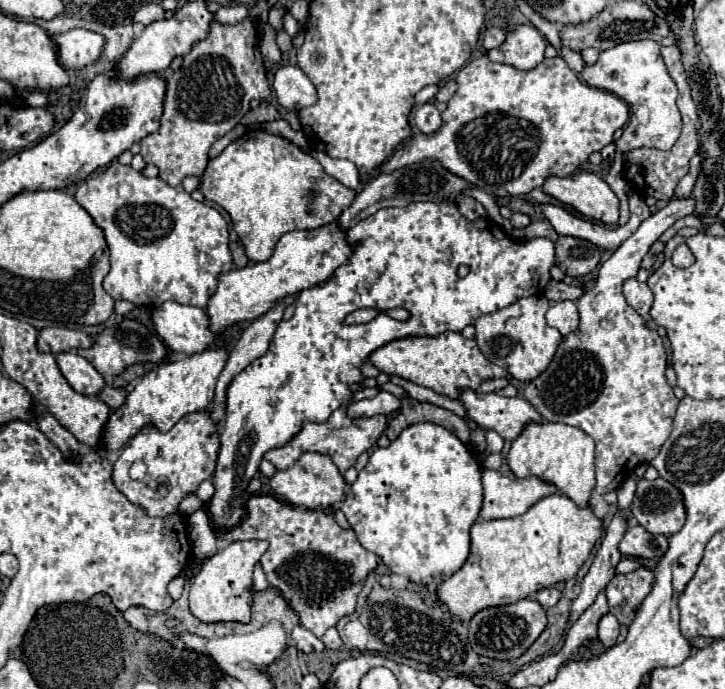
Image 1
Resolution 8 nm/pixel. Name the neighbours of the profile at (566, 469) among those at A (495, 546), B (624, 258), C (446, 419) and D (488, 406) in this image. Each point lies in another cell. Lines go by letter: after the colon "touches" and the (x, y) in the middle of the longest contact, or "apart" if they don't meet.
A: touches (572, 499)
B: touches (584, 432)
C: apart
D: touches (524, 427)

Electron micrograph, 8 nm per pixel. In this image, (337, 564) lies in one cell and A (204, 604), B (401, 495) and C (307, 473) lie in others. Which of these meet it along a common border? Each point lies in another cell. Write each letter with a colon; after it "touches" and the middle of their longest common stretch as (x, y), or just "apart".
A: touches (253, 539)
B: touches (364, 546)
C: touches (297, 504)

